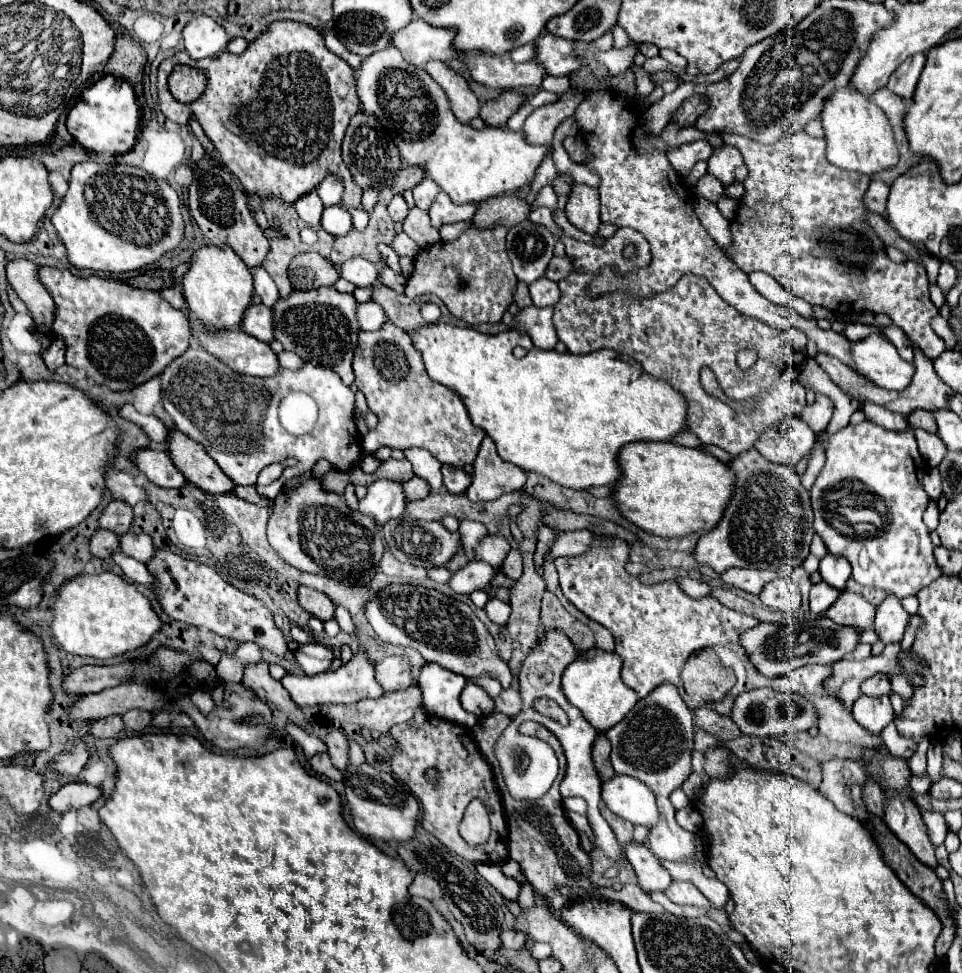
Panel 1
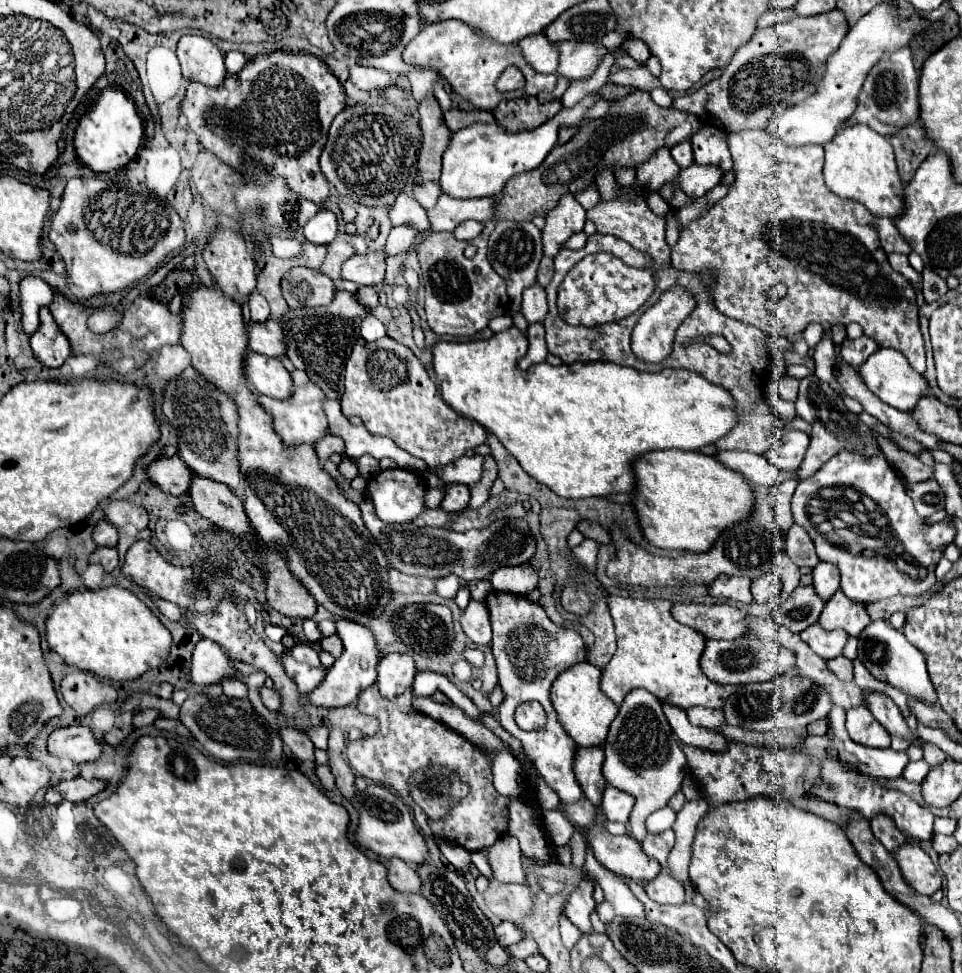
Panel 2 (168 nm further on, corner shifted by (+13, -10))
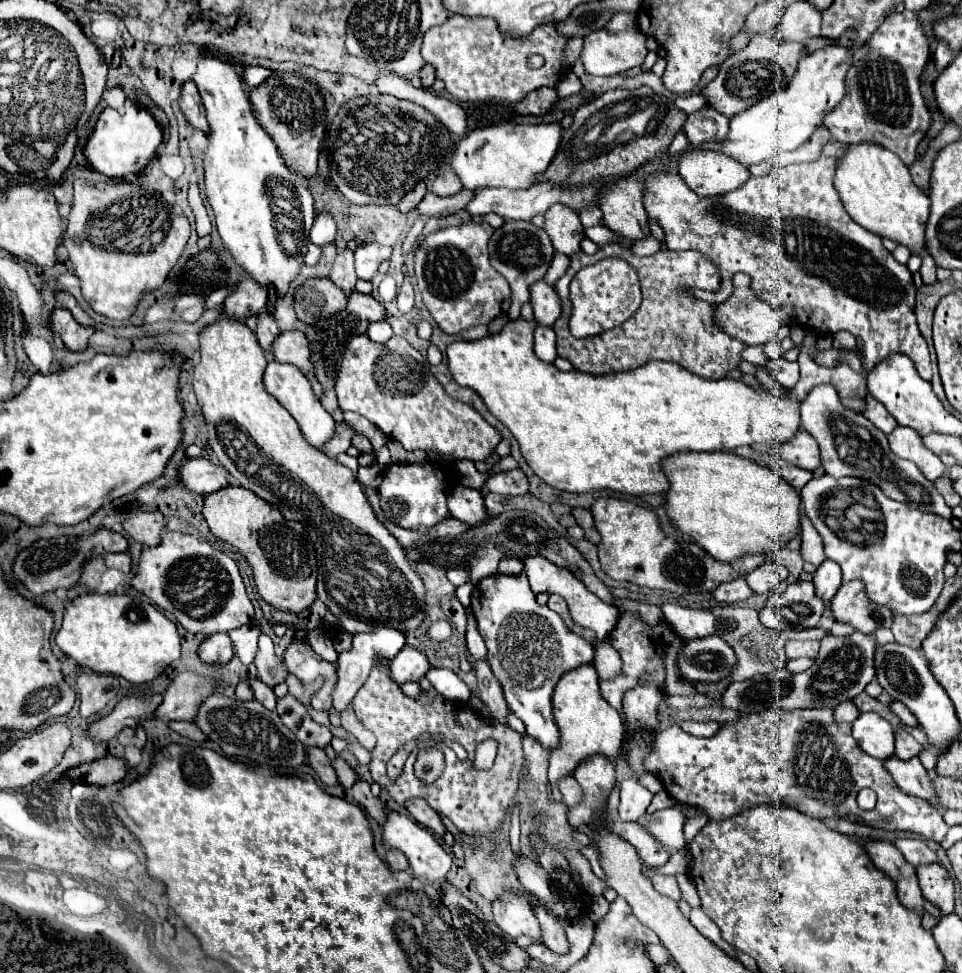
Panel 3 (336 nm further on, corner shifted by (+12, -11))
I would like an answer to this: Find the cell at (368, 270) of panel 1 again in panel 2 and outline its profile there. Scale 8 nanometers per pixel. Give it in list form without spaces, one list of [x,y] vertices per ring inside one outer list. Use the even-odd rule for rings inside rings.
[[[366,252],[354,254],[342,264],[342,278],[352,280],[358,286],[376,286],[382,284],[386,272],[386,254],[384,252]]]

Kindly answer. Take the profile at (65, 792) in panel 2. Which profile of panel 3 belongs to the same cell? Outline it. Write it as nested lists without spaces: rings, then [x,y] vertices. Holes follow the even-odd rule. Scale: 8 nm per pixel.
[[[103,757],[67,771],[67,777],[73,783],[87,783],[87,785],[111,785],[123,779],[127,765],[117,757]]]

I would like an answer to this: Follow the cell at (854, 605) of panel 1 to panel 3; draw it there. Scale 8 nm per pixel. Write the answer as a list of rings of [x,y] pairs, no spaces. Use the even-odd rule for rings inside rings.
[[[845,583],[831,599],[831,613],[837,623],[849,625],[855,631],[873,635],[879,627],[891,627],[893,613],[867,599],[863,583]]]

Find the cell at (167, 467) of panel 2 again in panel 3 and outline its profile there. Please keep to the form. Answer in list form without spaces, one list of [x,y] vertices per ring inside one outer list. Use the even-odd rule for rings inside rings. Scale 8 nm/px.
[[[205,457],[187,459],[185,465],[179,469],[179,481],[183,487],[197,495],[209,495],[225,485],[229,485],[227,471],[219,469]]]

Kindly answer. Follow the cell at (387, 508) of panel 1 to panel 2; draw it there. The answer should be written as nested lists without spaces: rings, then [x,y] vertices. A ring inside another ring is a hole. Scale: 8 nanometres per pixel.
[[[400,468],[382,470],[368,480],[366,492],[374,500],[378,518],[384,522],[412,522],[426,510],[426,504],[424,504],[426,486],[424,482],[420,482],[420,474],[412,474],[410,470],[400,470]]]

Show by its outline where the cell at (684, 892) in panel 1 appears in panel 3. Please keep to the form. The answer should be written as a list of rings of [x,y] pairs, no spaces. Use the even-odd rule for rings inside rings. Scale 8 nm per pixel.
[[[653,875],[651,879],[653,887],[661,893],[661,895],[667,895],[675,901],[681,899],[681,893],[679,893],[679,887],[677,887],[677,881],[673,877],[667,877],[667,875]]]

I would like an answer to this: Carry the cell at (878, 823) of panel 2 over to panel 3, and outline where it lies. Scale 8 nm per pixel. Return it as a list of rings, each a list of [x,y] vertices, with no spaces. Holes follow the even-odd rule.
[[[897,839],[895,847],[901,851],[901,855],[911,863],[911,865],[921,865],[921,863],[935,863],[937,857],[935,853],[927,847],[925,841],[921,839]]]

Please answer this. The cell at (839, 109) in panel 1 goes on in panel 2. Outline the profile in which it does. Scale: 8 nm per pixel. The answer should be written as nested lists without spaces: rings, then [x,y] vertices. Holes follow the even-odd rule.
[[[866,124],[846,126],[824,144],[826,164],[824,182],[836,196],[864,204],[878,218],[898,218],[904,212],[904,184],[900,180],[894,150],[888,138],[880,136]]]

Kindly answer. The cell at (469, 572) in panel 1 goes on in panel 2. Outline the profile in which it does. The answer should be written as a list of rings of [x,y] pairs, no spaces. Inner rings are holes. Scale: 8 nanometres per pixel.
[[[532,564],[524,566],[502,566],[490,576],[492,588],[498,592],[510,592],[510,594],[530,594],[538,588],[538,570]]]

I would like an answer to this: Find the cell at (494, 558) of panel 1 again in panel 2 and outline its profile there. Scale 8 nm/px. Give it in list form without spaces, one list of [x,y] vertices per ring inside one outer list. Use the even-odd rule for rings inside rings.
[[[344,486],[344,490],[348,498],[360,506],[362,518],[372,536],[376,538],[376,542],[382,546],[390,566],[404,574],[442,578],[452,572],[460,580],[472,582],[488,578],[488,574],[492,574],[502,566],[524,564],[536,552],[536,540],[524,518],[502,518],[502,524],[498,518],[496,522],[492,522],[482,530],[468,530],[468,532],[454,532],[446,528],[418,528],[412,524],[388,524],[376,518],[376,512],[372,510],[372,500],[364,492],[354,490],[352,486],[350,488]]]

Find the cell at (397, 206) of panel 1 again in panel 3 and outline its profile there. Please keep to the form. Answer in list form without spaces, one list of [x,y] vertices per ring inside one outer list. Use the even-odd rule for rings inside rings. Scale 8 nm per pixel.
[[[461,191],[453,197],[437,197],[433,193],[427,193],[421,203],[415,207],[415,213],[419,217],[447,217],[447,215],[455,215],[459,213],[465,203],[469,203],[469,195],[473,195],[473,191]]]

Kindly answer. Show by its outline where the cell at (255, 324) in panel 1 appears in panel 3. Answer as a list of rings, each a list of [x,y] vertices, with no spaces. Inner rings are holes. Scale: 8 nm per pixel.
[[[283,331],[275,337],[271,345],[271,357],[279,363],[291,363],[299,367],[301,371],[313,373],[313,367],[309,363],[309,343],[301,331]]]

